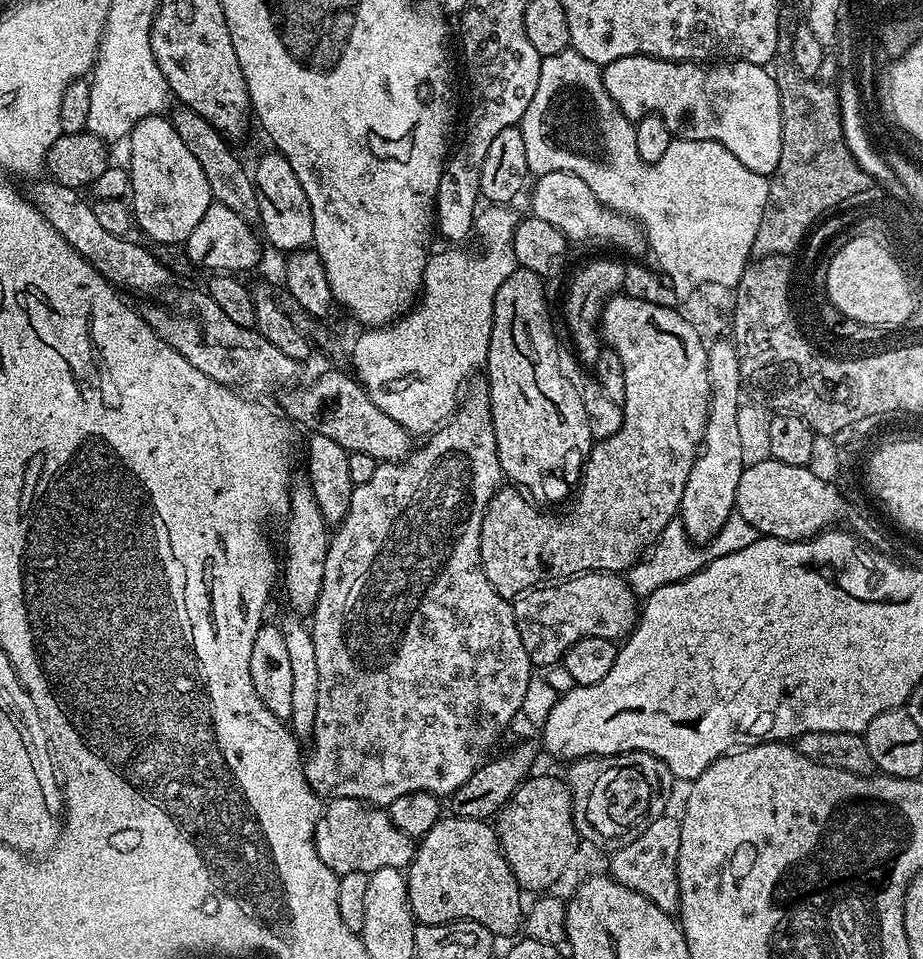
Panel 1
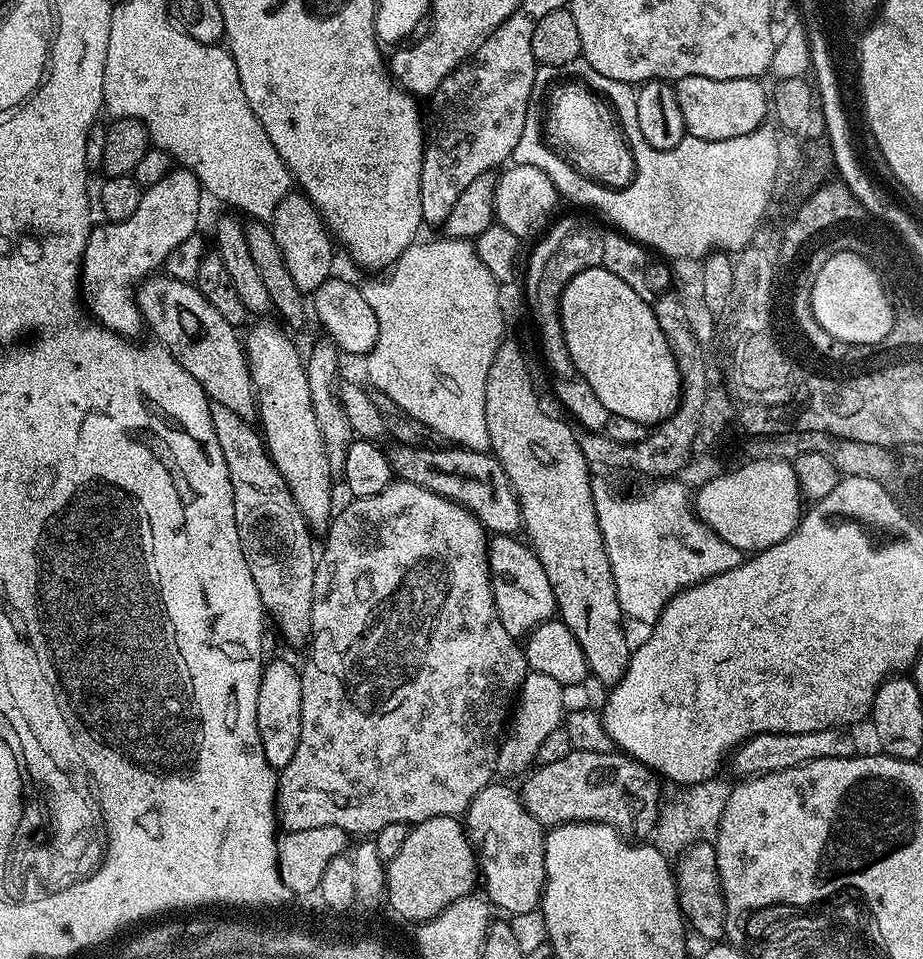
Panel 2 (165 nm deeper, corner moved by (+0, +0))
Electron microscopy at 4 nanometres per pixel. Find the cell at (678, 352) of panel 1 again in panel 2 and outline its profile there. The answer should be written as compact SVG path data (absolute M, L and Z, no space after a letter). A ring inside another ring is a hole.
M601 266L586 268L578 274L574 274L570 282L566 283L565 289L561 292L560 314L562 324L562 334L565 338L566 349L569 350L569 357L572 359L575 371L578 376L590 384L594 394L598 396L598 401L602 402L602 406L610 414L622 415L623 418L633 419L635 422L645 426L656 426L667 419L676 410L680 404L680 372L676 365L674 354L671 353L670 344L666 340L666 335L663 334L661 327L658 324L658 319L655 318L655 310L653 305L641 293L634 291L622 282L617 275L612 274L610 270Z

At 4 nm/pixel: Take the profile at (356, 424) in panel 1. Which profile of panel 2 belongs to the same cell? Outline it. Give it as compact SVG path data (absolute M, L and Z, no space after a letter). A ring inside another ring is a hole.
M396 446L391 449L390 459L392 471L399 479L416 485L417 488L425 488L439 496L445 496L447 500L458 502L466 510L476 515L485 529L492 534L516 534L521 531L522 519L520 517L520 503L516 497L516 491L512 489L510 478L506 470L496 461L495 456L488 452L475 452L469 448L459 446L444 446L448 448L427 447L403 447Z

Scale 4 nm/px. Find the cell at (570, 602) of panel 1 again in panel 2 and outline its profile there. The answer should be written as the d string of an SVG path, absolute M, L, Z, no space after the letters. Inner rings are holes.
M496 534L488 541L488 571L492 577L492 593L494 606L498 610L498 618L502 626L506 626L506 634L517 638L527 637L532 629L557 615L556 599L552 593L550 582L546 578L546 570L542 570L542 562L538 562L535 552L523 539L512 534Z

